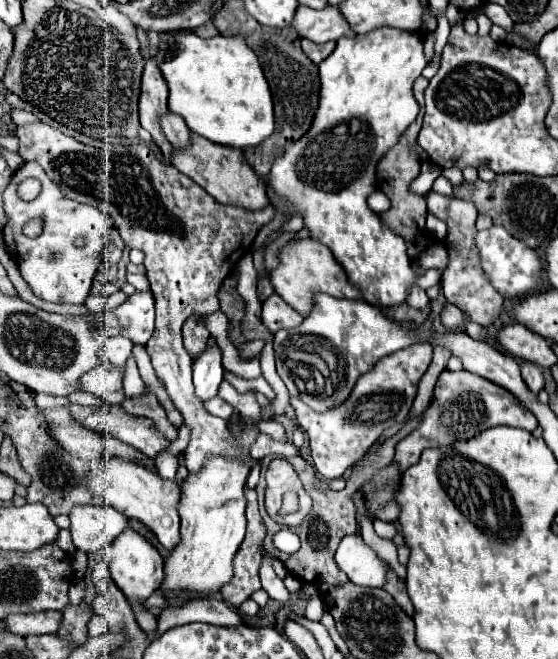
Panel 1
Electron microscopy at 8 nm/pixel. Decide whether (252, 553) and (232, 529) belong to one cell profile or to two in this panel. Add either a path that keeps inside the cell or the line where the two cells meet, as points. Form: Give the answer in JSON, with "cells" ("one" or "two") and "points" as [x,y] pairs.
{"cells":"two","points":[[218,596],[222,586],[225,586],[234,577],[234,560],[245,538],[247,526],[245,509],[247,502],[244,492],[246,487]]}

